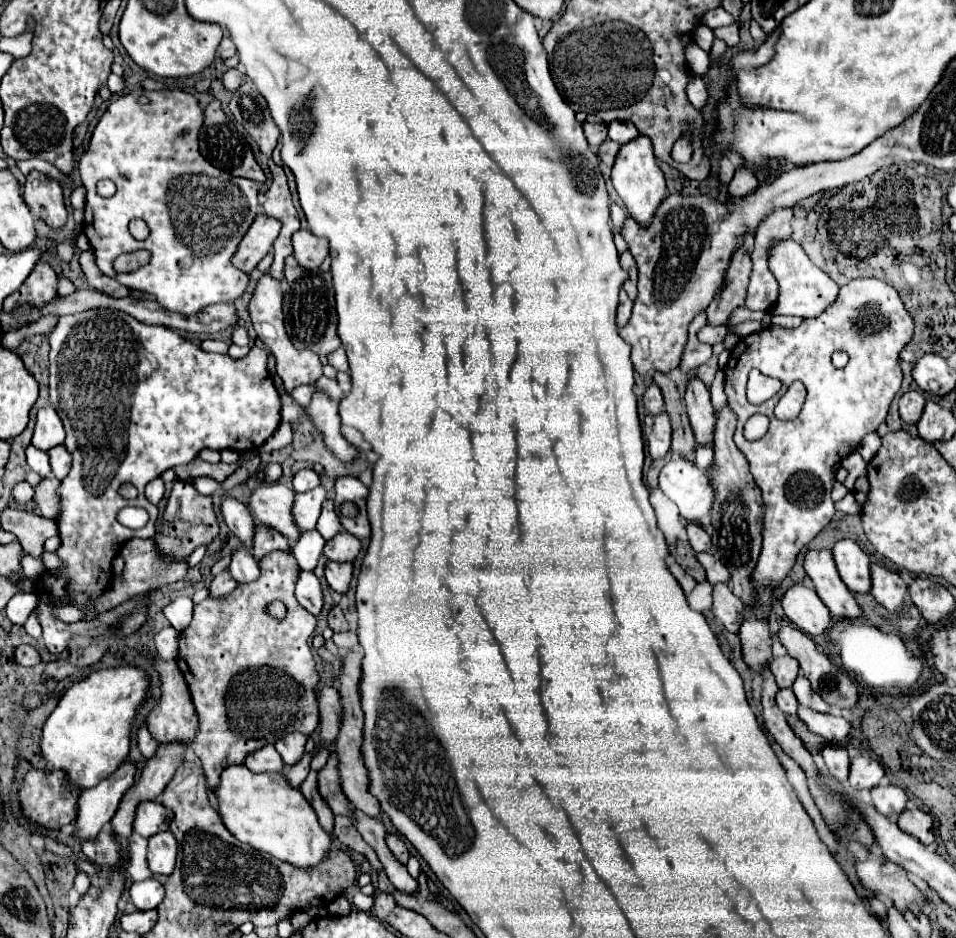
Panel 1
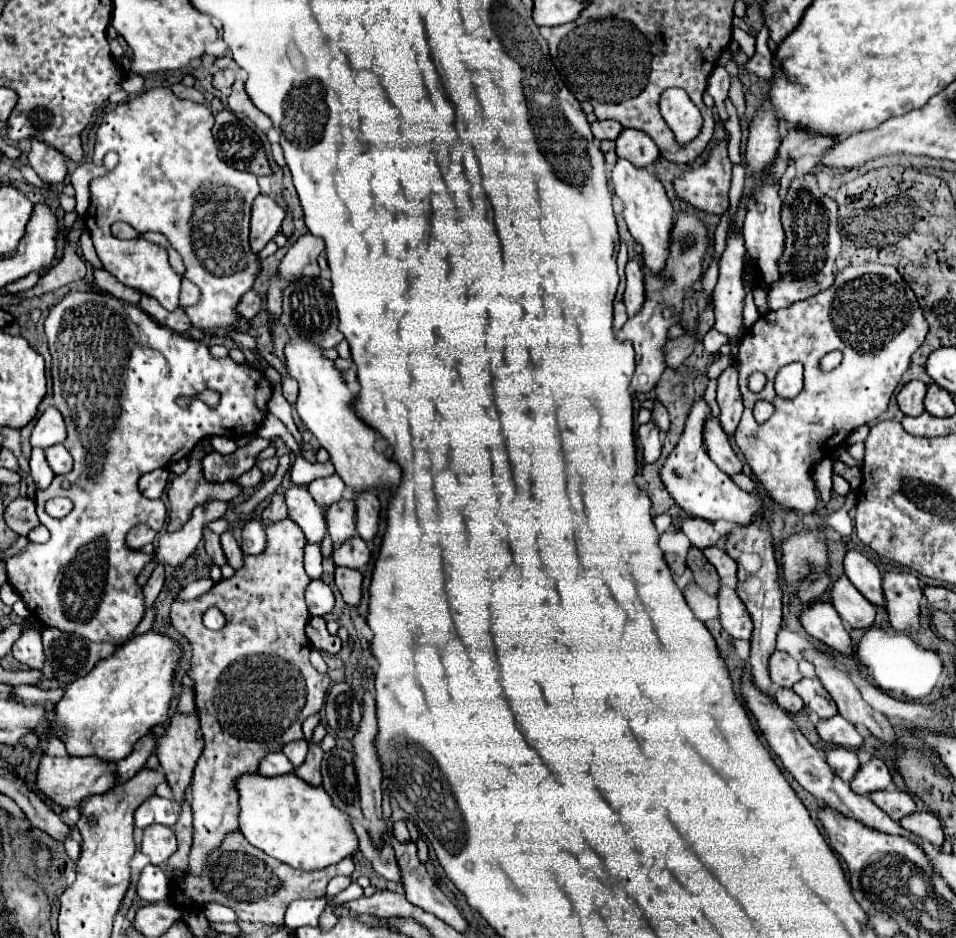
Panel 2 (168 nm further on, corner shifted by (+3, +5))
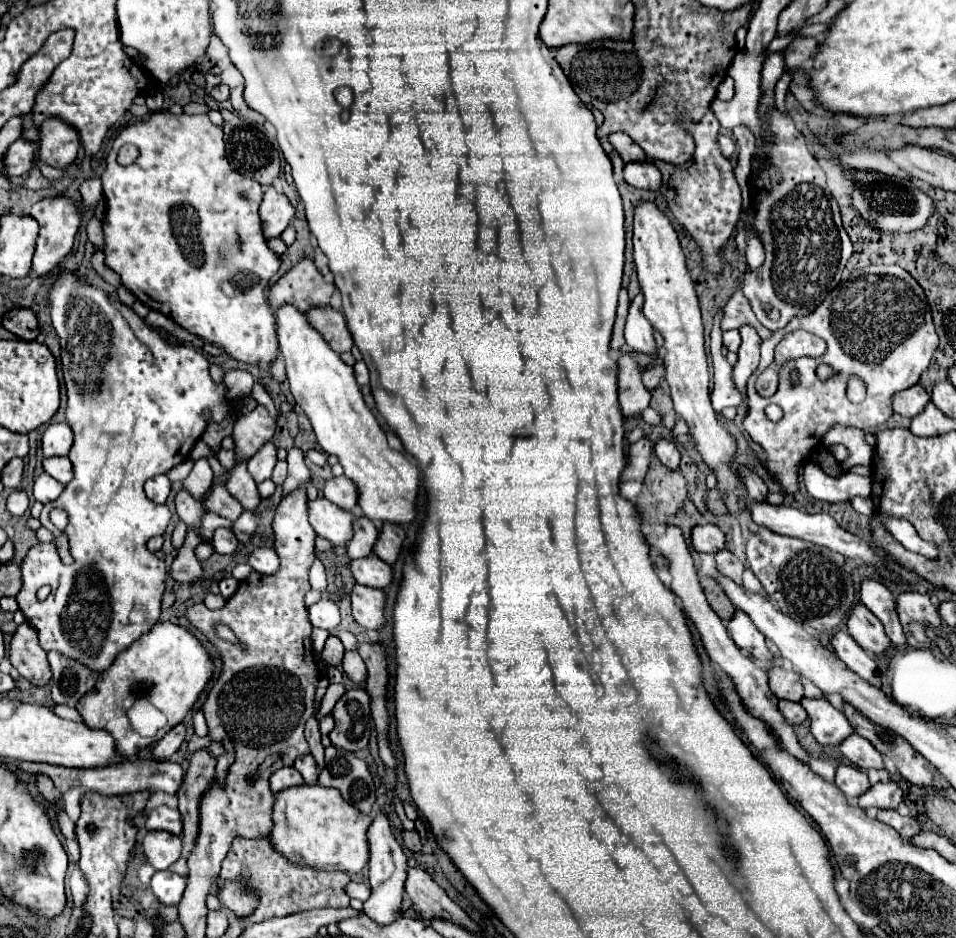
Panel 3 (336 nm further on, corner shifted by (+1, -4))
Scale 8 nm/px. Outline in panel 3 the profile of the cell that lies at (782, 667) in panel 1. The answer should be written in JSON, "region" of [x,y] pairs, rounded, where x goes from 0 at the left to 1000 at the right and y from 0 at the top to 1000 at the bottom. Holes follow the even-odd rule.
{"region":[[[808,711],[805,717],[805,735],[814,745],[824,745],[824,747],[837,747],[841,741],[839,726],[833,717],[820,715],[816,711]]]}

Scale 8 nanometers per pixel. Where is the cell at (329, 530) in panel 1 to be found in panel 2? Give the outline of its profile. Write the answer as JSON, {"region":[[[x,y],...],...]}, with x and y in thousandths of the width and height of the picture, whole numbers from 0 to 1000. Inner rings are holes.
{"region":[[[364,531],[349,535],[341,542],[341,557],[343,557],[343,571],[349,580],[358,580],[360,576],[372,569],[370,565],[370,537]]]}

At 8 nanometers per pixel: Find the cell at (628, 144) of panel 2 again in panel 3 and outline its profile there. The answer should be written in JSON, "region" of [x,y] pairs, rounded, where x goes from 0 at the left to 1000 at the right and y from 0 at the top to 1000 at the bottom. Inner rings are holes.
{"region":[[[657,174],[653,178],[653,191],[667,201],[690,204],[692,199],[692,187],[684,174]]]}

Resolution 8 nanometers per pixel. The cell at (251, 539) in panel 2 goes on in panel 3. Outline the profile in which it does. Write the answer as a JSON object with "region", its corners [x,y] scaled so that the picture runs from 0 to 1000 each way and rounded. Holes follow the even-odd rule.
{"region":[[[270,583],[264,587],[259,600],[274,613],[287,613],[293,604],[293,596],[289,592],[287,585],[280,585],[280,583]]]}

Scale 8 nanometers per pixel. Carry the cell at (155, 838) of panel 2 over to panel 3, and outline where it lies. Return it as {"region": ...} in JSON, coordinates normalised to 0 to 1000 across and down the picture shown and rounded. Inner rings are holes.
{"region":[[[155,886],[151,897],[151,909],[153,916],[167,929],[176,926],[184,916],[188,914],[190,907],[190,897],[186,890],[178,890],[174,886]]]}

